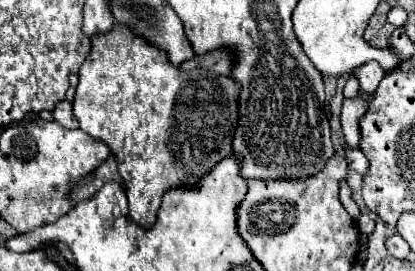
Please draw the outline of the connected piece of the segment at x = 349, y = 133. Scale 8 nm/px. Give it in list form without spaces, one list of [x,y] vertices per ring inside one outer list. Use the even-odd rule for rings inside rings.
[[[360,93],[358,99],[354,101],[344,101],[342,103],[342,131],[344,131],[344,139],[350,147],[360,147],[360,131],[358,131],[358,119],[366,113],[362,99],[366,97],[366,93]]]

